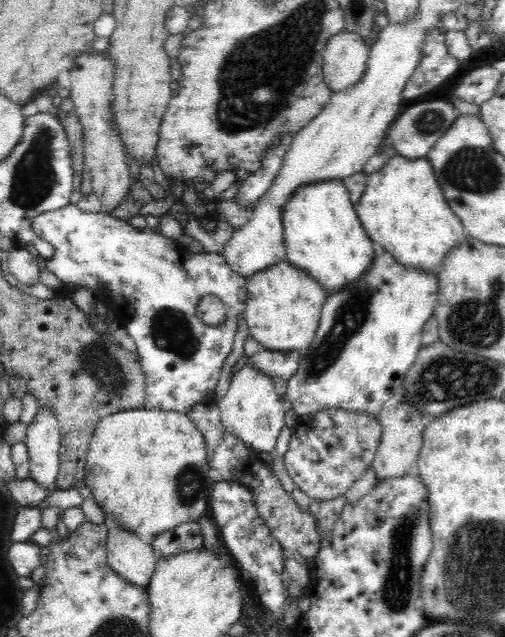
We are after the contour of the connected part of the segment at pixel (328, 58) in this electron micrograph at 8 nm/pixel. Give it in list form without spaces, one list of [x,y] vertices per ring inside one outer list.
[[[342,31],[328,40],[323,51],[323,78],[332,95],[363,79],[368,53],[369,46],[355,33]]]

